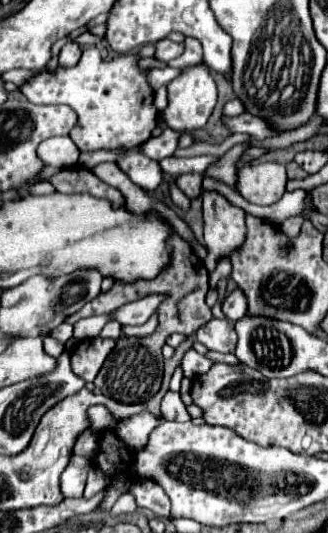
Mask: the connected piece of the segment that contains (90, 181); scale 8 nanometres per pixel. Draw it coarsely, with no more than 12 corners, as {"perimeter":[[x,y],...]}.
{"perimeter":[[63,168],[49,178],[61,194],[87,192],[123,204],[119,190],[87,168]]}

